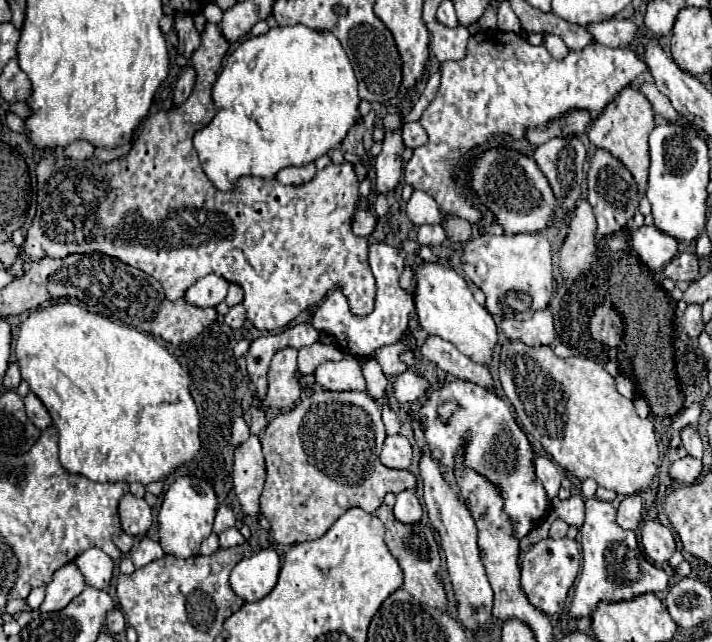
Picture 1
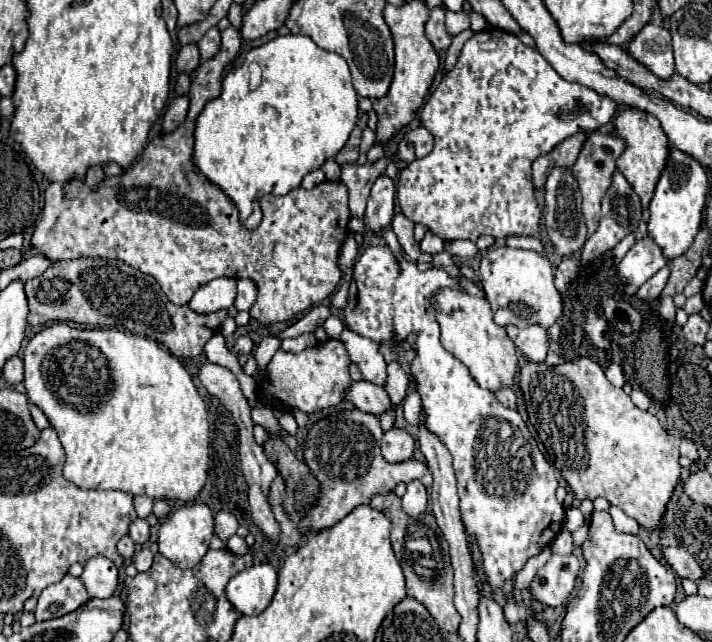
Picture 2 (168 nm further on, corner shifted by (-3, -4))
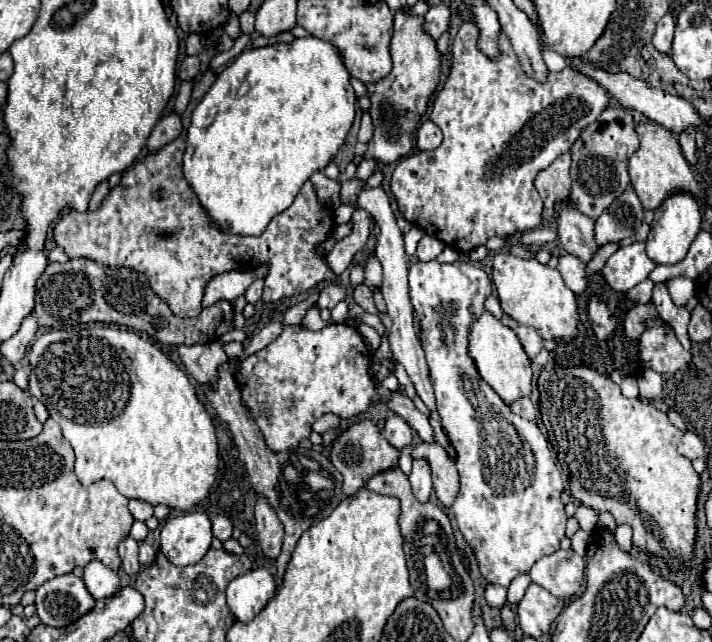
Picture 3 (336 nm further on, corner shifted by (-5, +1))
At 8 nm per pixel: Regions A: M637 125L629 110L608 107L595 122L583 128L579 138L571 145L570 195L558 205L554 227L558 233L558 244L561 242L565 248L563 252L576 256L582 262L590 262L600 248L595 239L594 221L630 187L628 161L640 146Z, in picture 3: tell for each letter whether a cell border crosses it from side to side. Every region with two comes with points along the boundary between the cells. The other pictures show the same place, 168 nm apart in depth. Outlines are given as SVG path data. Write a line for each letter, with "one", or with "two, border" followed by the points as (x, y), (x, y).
A: two, border (569, 198), (569, 201), (579, 211), (593, 221)

